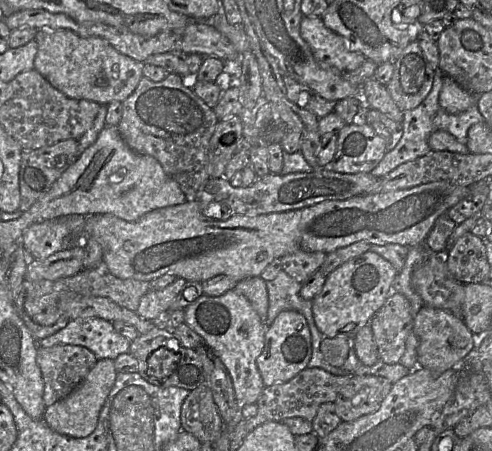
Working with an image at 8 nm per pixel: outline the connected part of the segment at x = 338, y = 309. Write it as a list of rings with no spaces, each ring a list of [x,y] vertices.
[[[371,250],[337,267],[327,275],[323,288],[312,299],[312,313],[318,330],[323,336],[352,339],[384,304],[396,275],[392,264]]]

